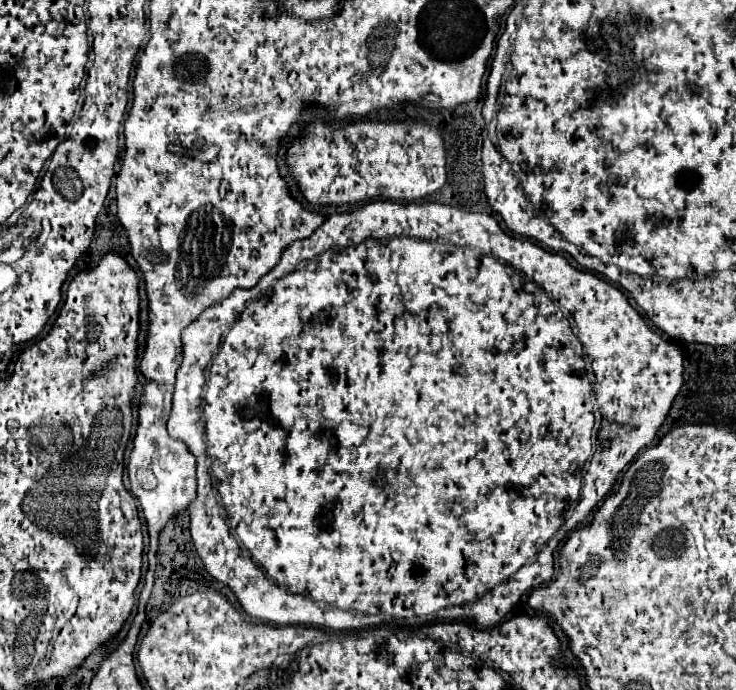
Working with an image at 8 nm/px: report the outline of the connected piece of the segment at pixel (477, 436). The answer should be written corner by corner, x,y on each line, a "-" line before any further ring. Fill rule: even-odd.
371,201
349,213
333,213
311,237
293,241
283,251
277,267
261,277
257,287
237,289
227,299
211,305
181,333
181,341
183,361
177,371
173,411
167,431
171,437
183,441
197,459
197,499
189,505
189,529
205,571
215,581
225,583
239,599
243,611
253,619
273,625
311,625
329,631
356,630
373,623
369,617
379,617
381,623
389,623
391,619
423,617
439,609
447,611
449,607
455,609
457,619
473,621
479,629
495,627
519,603
523,593
553,579
553,551
559,541
587,519
597,503
611,493
619,473
629,465
629,461
633,461
633,457
655,439
657,429
665,421
671,403
683,385
681,349
659,337
615,285
569,265
561,253
551,253
529,239
505,233
487,213
467,213
441,203
-
425,239
441,239
449,243
429,243
-
381,357
387,357
387,365
375,365
-
588,359
591,361
593,387
587,377
-
596,402
603,421
599,431
593,434
593,403

